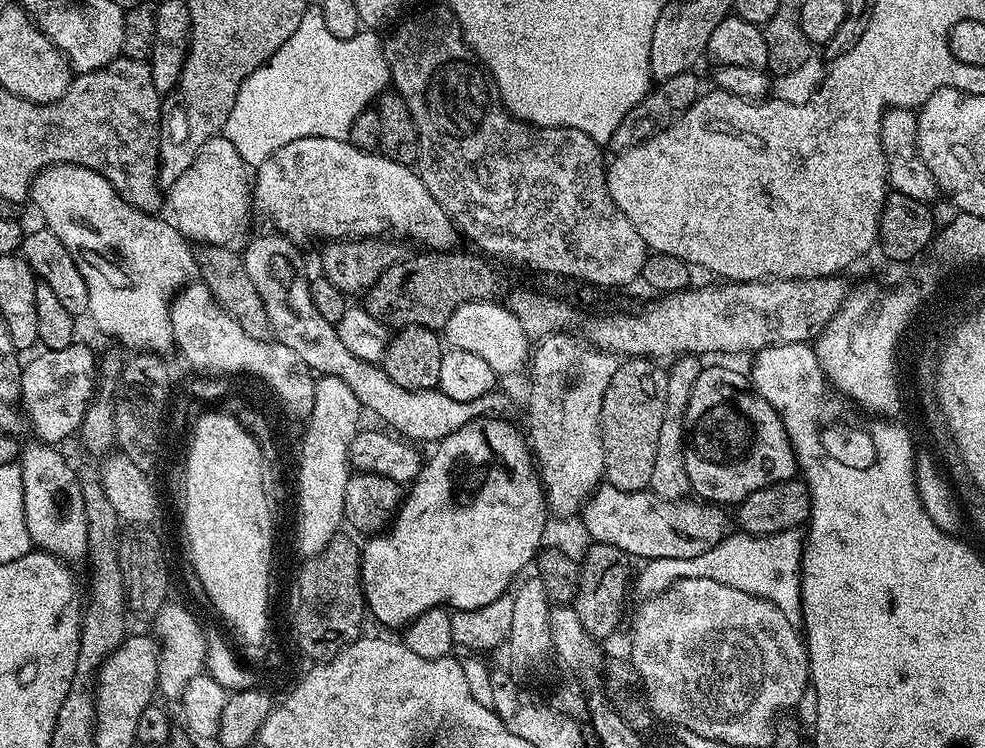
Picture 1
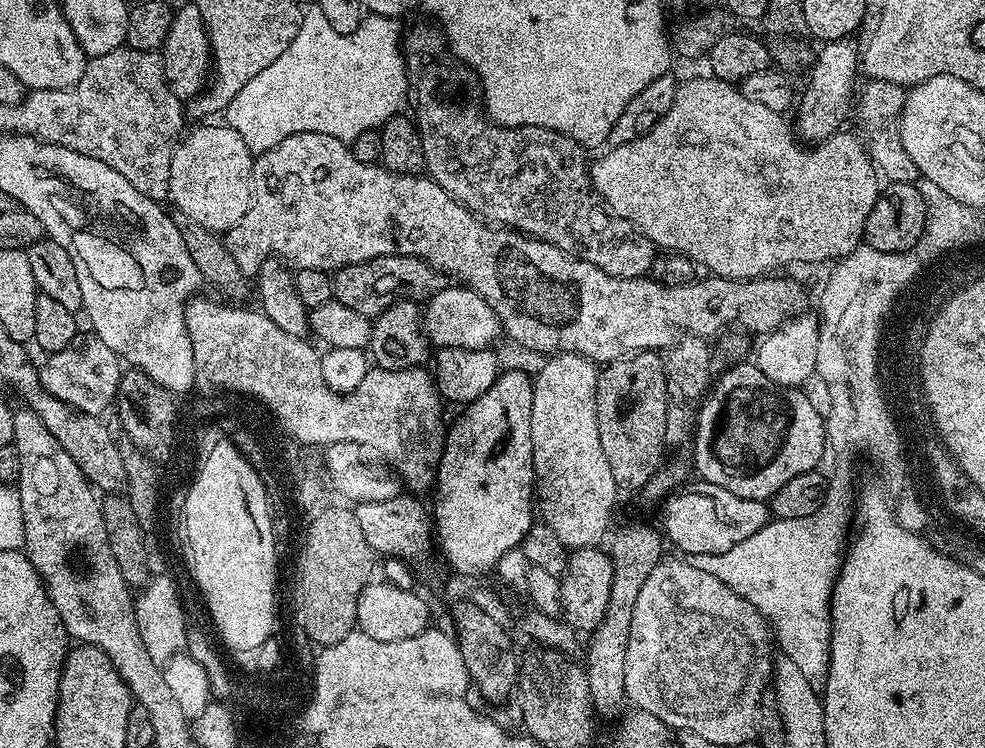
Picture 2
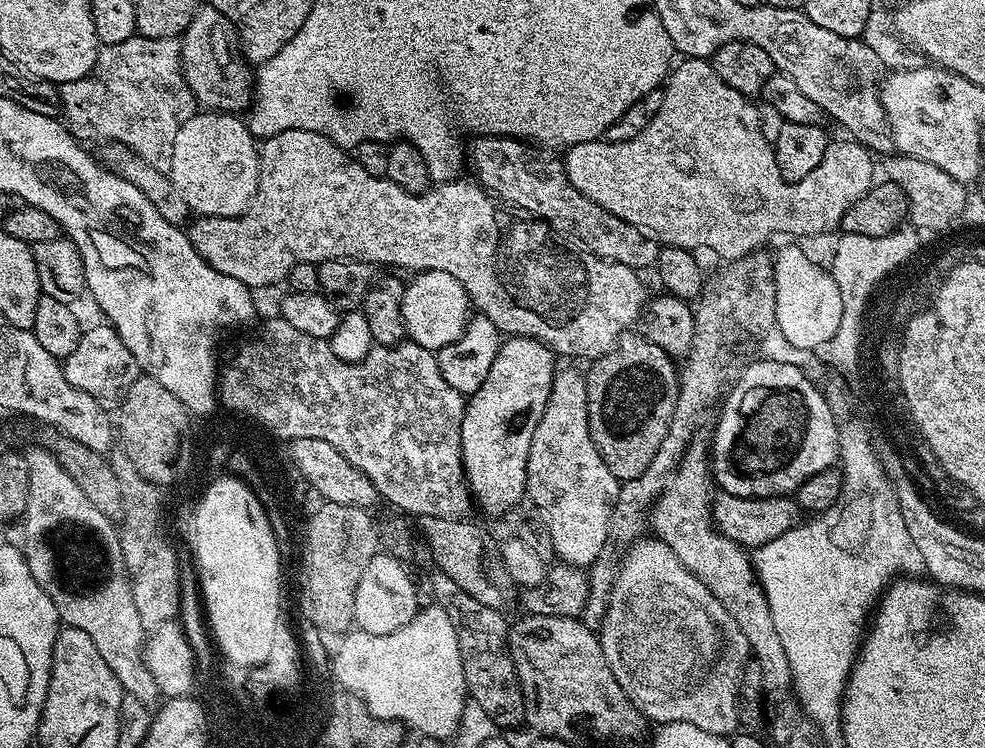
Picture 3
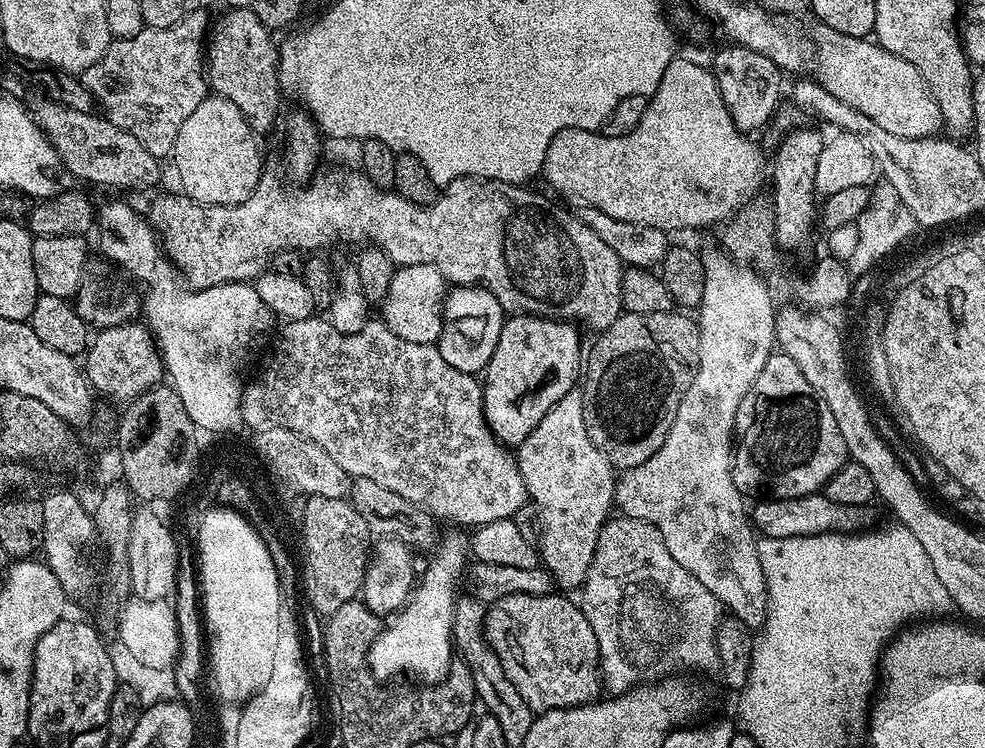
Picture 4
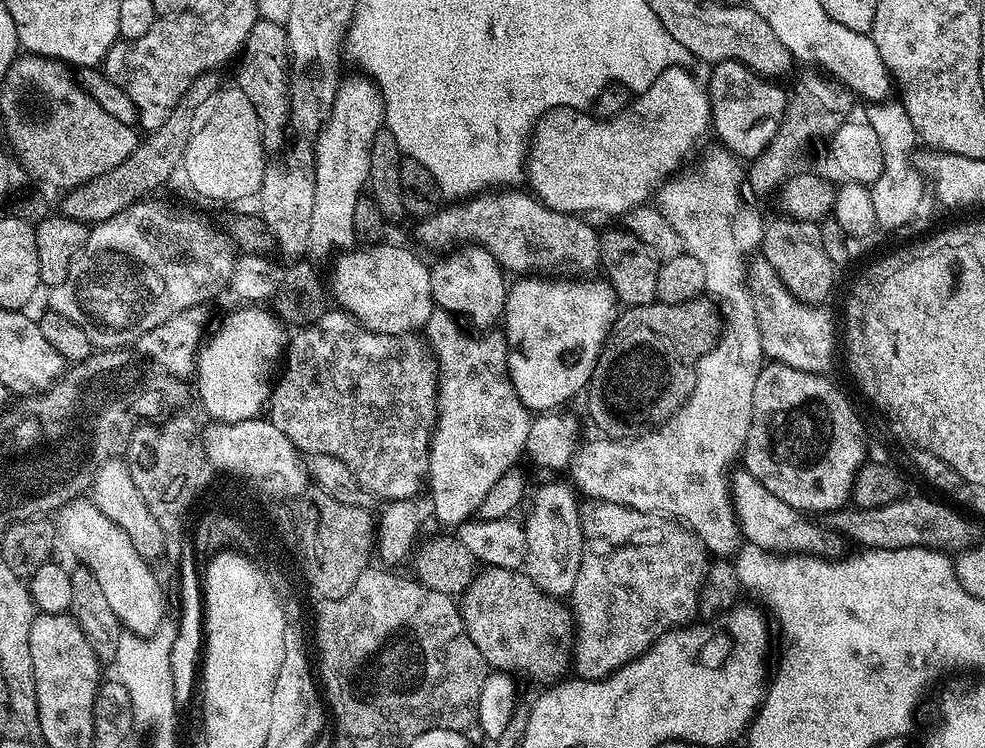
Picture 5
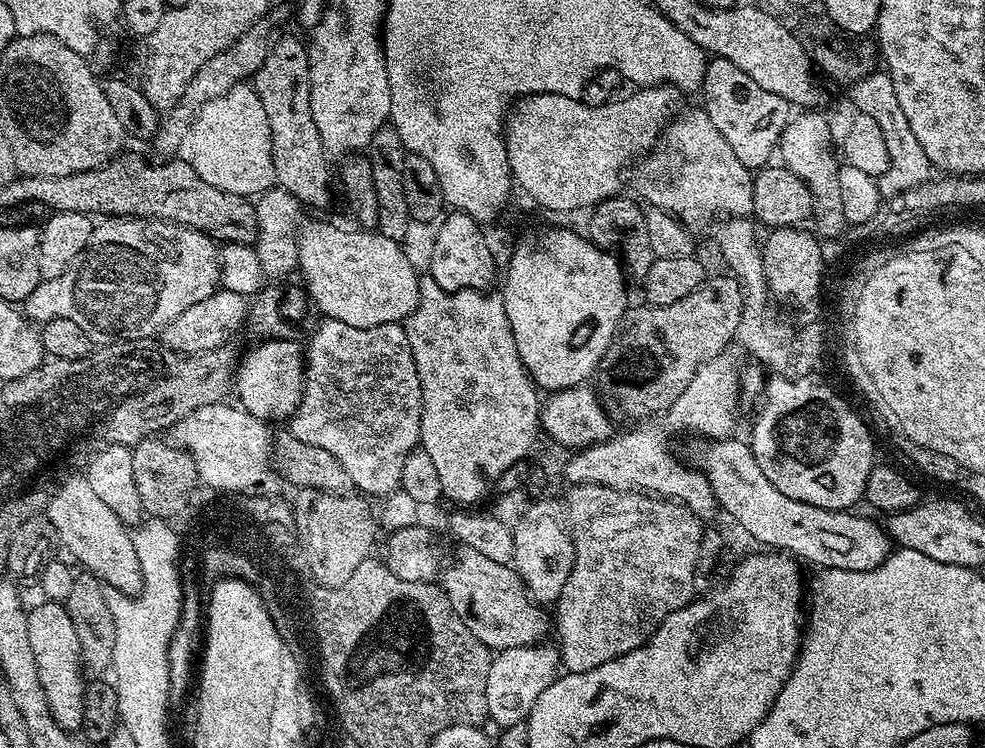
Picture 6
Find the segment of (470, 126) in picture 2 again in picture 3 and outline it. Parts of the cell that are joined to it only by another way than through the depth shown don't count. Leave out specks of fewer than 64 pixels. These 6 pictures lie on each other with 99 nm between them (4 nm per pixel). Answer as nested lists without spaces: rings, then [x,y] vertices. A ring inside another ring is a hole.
[[[476,136],[472,144],[472,168],[476,171],[475,179],[485,192],[491,194],[497,201],[519,210],[521,213],[535,216],[549,224],[553,233],[565,232],[568,236],[576,236],[581,249],[601,256],[603,260],[611,260],[614,264],[621,264],[627,268],[637,270],[651,269],[660,257],[661,245],[653,237],[649,236],[644,229],[610,214],[610,210],[602,210],[598,202],[590,202],[574,186],[570,186],[568,175],[564,170],[563,159],[556,154],[544,154],[539,156],[531,143],[516,140],[512,136]]]

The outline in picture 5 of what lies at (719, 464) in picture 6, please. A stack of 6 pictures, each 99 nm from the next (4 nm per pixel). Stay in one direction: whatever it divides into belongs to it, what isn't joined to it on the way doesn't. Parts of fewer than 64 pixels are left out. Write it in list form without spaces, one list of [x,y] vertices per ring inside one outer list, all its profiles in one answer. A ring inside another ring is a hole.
[[[746,470],[737,471],[732,481],[732,498],[736,507],[736,519],[740,522],[743,539],[754,546],[762,546],[768,552],[786,554],[789,552],[807,552],[816,554],[820,549],[819,525],[812,526],[796,509],[786,506],[782,498],[774,498],[770,490],[766,490]],[[737,475],[737,476],[736,476]]]

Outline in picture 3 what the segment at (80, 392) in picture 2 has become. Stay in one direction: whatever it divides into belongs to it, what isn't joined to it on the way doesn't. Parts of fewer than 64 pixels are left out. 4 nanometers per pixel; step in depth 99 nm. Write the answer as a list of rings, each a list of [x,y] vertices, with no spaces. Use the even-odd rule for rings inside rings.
[[[99,322],[93,328],[85,327],[80,333],[78,346],[74,346],[74,354],[63,357],[62,370],[66,382],[85,391],[107,410],[116,410],[120,407],[126,390],[136,381],[138,369],[134,354],[126,350],[122,338],[113,330],[111,324]]]

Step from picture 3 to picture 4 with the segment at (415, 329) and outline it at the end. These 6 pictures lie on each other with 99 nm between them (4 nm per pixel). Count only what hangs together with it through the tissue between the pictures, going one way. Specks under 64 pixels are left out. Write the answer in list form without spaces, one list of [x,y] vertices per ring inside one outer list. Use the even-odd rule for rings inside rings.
[[[400,266],[392,273],[392,285],[382,302],[383,323],[406,342],[436,344],[444,329],[446,281],[434,266]]]

